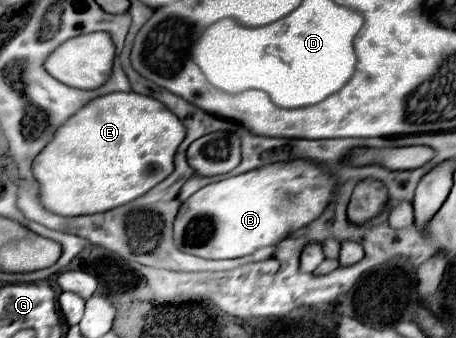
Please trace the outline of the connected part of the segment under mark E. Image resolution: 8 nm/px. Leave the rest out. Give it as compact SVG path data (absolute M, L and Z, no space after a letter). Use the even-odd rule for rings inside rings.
M112 92L90 100L62 124L50 144L34 158L32 174L40 184L42 206L60 216L98 214L136 200L168 178L174 170L174 154L186 136L186 128L162 102L136 92Z

